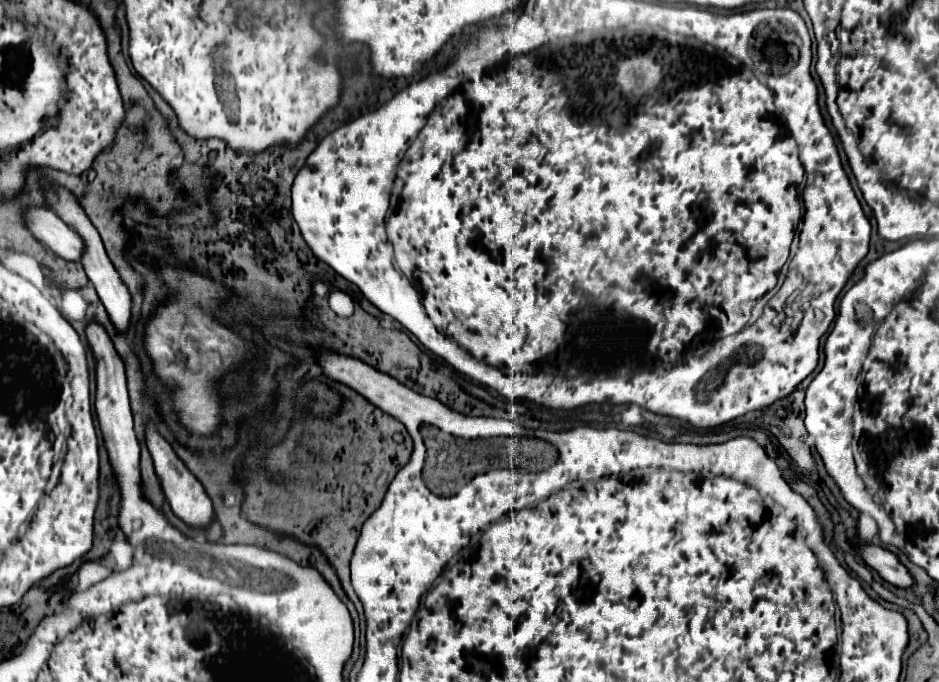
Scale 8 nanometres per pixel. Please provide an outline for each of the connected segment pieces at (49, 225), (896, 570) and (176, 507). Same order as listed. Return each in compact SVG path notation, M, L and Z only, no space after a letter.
M30 205L26 209L28 209L24 211L26 229L36 241L52 249L62 259L68 259L68 261L80 259L82 241L80 237L76 237L76 233L72 233L72 229L68 229L68 225L60 221L60 217L56 217L46 207Z
M854 545L854 549L862 555L862 559L868 567L878 571L878 575L884 581L888 581L896 587L910 587L914 583L914 579L906 571L906 567L888 549L876 547L876 545Z
M148 425L148 429L146 429L146 441L148 441L148 449L150 449L152 459L154 459L156 475L160 477L162 491L164 491L166 501L170 503L172 511L174 511L182 521L186 521L188 525L194 525L194 527L210 525L210 521L214 519L214 507L212 507L212 501L210 501L208 493L204 491L202 483L200 483L200 481L186 469L186 465L176 457L176 453L172 451L172 447L158 435L158 431L156 431L154 425Z

